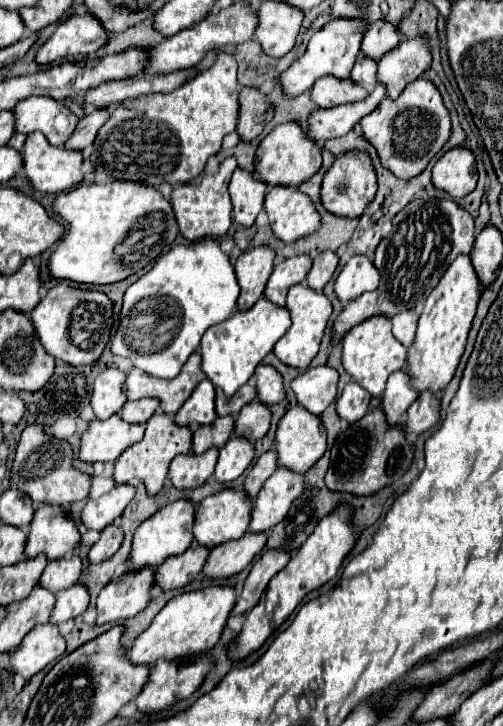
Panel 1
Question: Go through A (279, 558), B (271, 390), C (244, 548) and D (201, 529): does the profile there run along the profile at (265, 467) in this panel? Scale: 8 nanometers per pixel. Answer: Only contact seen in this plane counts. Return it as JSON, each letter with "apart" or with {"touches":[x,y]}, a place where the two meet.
{"A":"apart","B":"apart","C":"apart","D":{"touches":[247,494]}}

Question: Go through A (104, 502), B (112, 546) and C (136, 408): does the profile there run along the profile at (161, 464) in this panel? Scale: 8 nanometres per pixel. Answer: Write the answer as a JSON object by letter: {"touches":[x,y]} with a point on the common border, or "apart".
{"A":{"touches":[125,482]},"B":"apart","C":{"touches":[152,415]}}

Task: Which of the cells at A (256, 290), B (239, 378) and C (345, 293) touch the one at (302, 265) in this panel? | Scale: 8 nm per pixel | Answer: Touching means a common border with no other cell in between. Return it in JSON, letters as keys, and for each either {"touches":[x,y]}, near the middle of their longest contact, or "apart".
{"A":{"touches":[269,277]},"B":{"touches":[273,302]},"C":"apart"}

